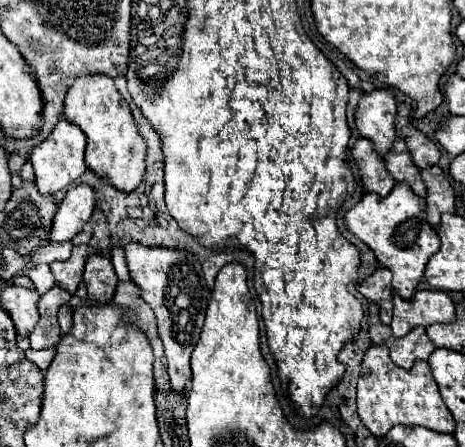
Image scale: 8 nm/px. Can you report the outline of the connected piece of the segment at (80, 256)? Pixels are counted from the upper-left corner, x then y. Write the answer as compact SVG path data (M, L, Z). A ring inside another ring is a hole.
M86 244L74 246L72 256L64 262L52 262L50 270L56 278L56 284L70 294L78 290L78 284L82 282L82 272L84 272L84 262L86 262Z

